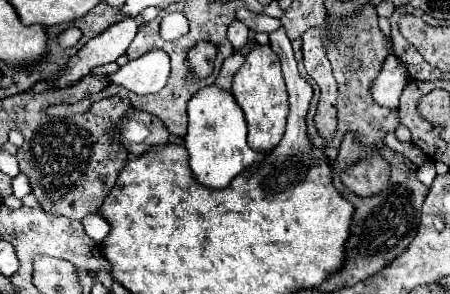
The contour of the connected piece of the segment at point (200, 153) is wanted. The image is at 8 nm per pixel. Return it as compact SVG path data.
M216 85L200 89L188 101L188 133L184 137L184 145L194 179L208 189L226 189L236 175L264 159L262 153L252 151L246 143L244 113L232 93L222 91Z

